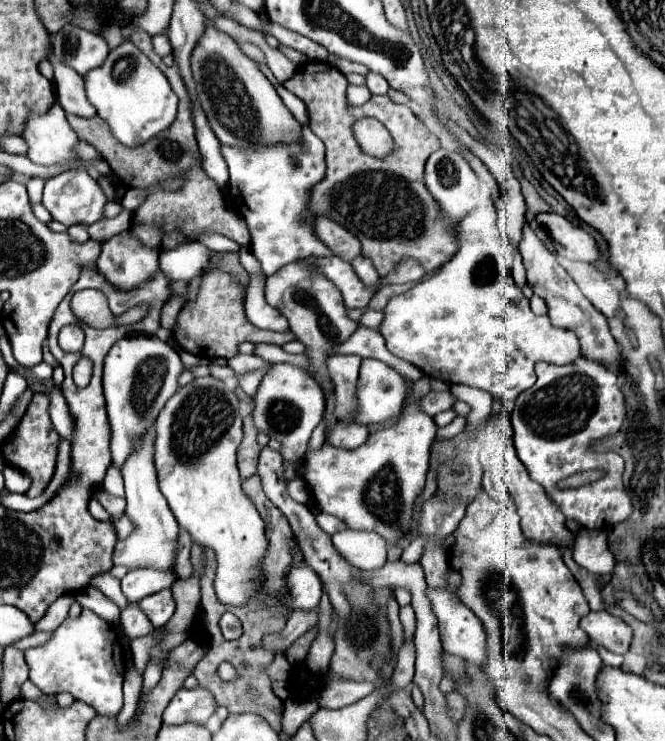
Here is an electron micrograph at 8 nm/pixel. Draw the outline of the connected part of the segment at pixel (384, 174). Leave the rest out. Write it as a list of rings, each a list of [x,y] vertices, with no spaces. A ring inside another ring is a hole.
[[[305,63],[283,85],[305,103],[309,127],[325,143],[327,171],[323,181],[311,189],[307,203],[311,219],[335,219],[341,227],[353,233],[363,245],[363,255],[373,259],[381,277],[405,257],[419,259],[427,273],[445,265],[457,251],[457,239],[443,223],[435,199],[423,189],[423,165],[429,155],[439,149],[439,139],[407,105],[397,105],[387,95],[373,95],[363,107],[351,107],[347,103],[349,83],[345,75],[327,63]],[[365,117],[381,121],[395,141],[393,151],[383,159],[365,154],[355,140],[353,123]]]

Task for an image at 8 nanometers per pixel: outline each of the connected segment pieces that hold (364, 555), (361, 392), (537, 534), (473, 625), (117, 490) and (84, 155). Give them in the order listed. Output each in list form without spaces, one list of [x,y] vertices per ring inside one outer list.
[[[339,531],[331,535],[335,549],[357,569],[375,571],[381,569],[387,561],[387,543],[375,533],[365,531]]]
[[[363,359],[357,397],[361,409],[355,423],[383,423],[401,411],[407,397],[407,379],[379,359]]]
[[[515,455],[509,457],[509,461],[505,463],[505,477],[503,477],[503,481],[505,481],[505,485],[507,485],[515,505],[517,505],[517,511],[519,511],[521,523],[523,523],[523,531],[525,531],[525,535],[529,539],[545,541],[545,543],[549,541],[549,543],[555,543],[559,547],[567,547],[575,539],[575,535],[571,531],[567,531],[565,517],[559,511],[559,507],[553,503],[553,499],[547,495],[547,491],[529,477],[525,465]]]
[[[427,587],[427,597],[431,601],[431,609],[435,617],[439,619],[439,633],[441,633],[441,643],[447,653],[459,655],[467,659],[467,663],[477,663],[477,667],[483,667],[483,659],[487,657],[485,649],[485,631],[479,619],[473,615],[469,607],[465,607],[459,599],[455,599],[449,591],[441,591],[439,587]]]
[[[111,465],[109,471],[107,471],[107,477],[105,477],[105,481],[103,481],[103,489],[105,489],[107,493],[115,495],[115,497],[123,497],[123,495],[125,495],[125,493],[123,493],[123,477],[121,477],[119,469],[115,469],[113,465]]]
[[[79,142],[75,145],[75,153],[84,160],[101,160],[99,153],[89,144]]]

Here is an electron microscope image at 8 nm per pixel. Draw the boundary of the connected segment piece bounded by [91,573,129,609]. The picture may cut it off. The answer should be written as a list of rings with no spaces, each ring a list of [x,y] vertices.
[[[107,573],[107,575],[99,575],[99,579],[95,579],[95,583],[91,583],[91,585],[97,587],[97,589],[101,589],[101,591],[103,591],[119,609],[125,609],[125,607],[129,605],[127,597],[125,597],[123,591],[121,591],[119,581],[113,579],[109,573]]]

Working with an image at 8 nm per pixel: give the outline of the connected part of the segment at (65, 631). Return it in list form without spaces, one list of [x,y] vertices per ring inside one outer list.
[[[89,609],[77,619],[67,617],[43,645],[25,651],[29,665],[29,679],[45,695],[57,695],[69,691],[75,699],[91,705],[97,715],[117,717],[123,707],[123,673],[125,673],[125,651],[117,639],[111,623],[101,619]]]

